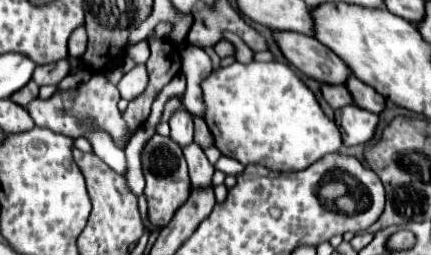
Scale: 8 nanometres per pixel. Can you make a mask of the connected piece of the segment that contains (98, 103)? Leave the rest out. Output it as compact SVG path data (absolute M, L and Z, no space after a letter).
M93 72L89 82L79 84L77 88L57 90L49 100L37 98L33 100L33 104L29 104L27 110L39 128L49 128L57 134L65 134L71 138L77 138L77 120L81 120L81 116L93 116L99 128L105 128L117 140L117 146L121 146L121 138L125 134L125 122L121 118L117 102L119 102L119 90L107 80L105 72Z

